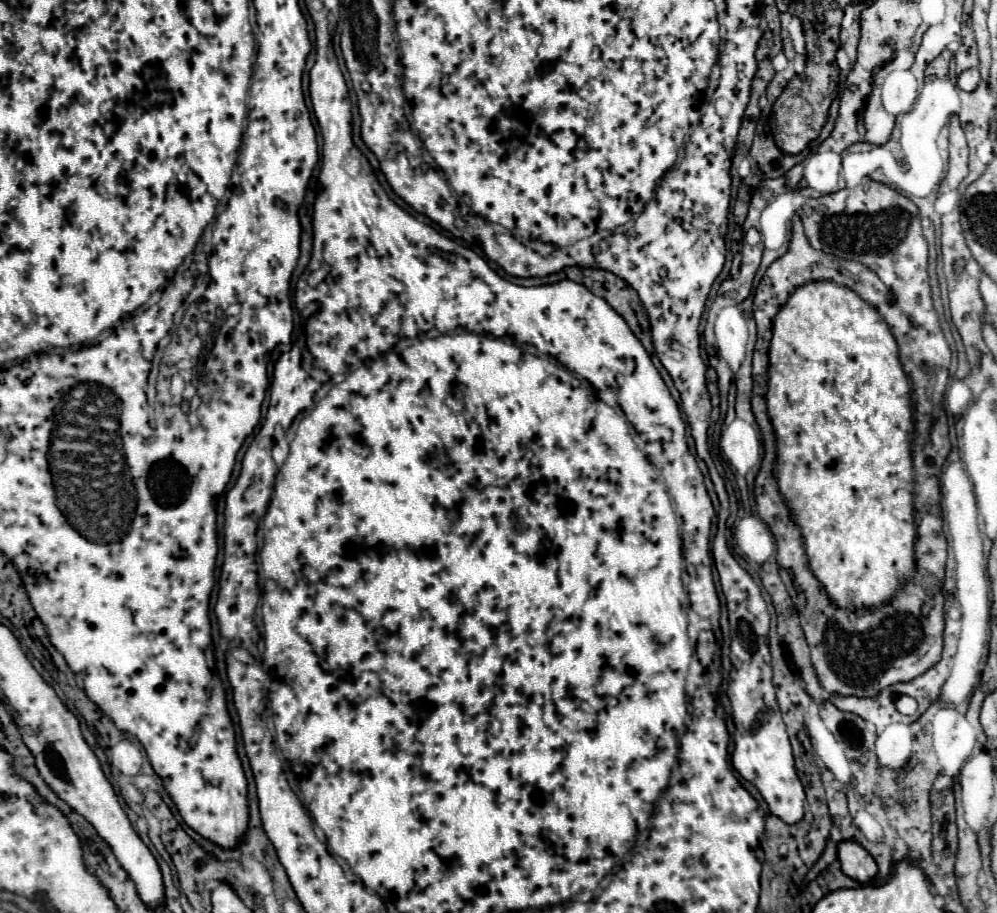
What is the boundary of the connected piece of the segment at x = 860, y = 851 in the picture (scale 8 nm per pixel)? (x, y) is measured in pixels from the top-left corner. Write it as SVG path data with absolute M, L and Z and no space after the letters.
M843 841L839 845L839 863L841 871L859 883L869 883L877 875L877 863L857 841Z

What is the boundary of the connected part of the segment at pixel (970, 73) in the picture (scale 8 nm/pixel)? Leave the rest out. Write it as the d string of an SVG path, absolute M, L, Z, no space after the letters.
M967 69L959 75L957 79L957 85L963 89L963 91L975 91L977 85L981 81L981 75L979 75L979 69Z

